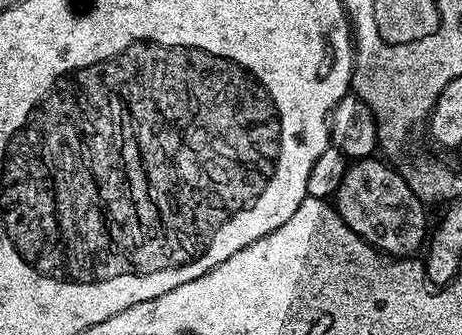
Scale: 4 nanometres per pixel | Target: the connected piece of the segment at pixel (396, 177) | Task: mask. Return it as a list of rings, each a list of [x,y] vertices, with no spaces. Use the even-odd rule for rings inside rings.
[[[376,156],[363,157],[350,164],[347,175],[343,175],[343,183],[339,183],[335,208],[343,223],[347,223],[355,235],[362,237],[377,252],[390,259],[413,257],[416,249],[427,241],[426,202],[411,191],[400,171],[377,160]]]

